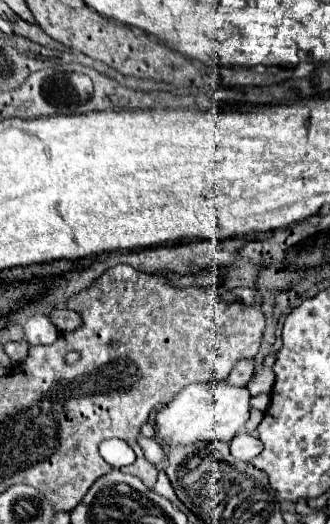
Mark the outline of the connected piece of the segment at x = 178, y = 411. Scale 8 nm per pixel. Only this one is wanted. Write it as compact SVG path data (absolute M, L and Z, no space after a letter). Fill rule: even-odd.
M226 380L200 382L186 386L166 408L156 414L158 436L164 440L164 452L170 446L190 444L202 440L224 440L230 442L246 424L250 412L250 392L246 386L232 386Z

